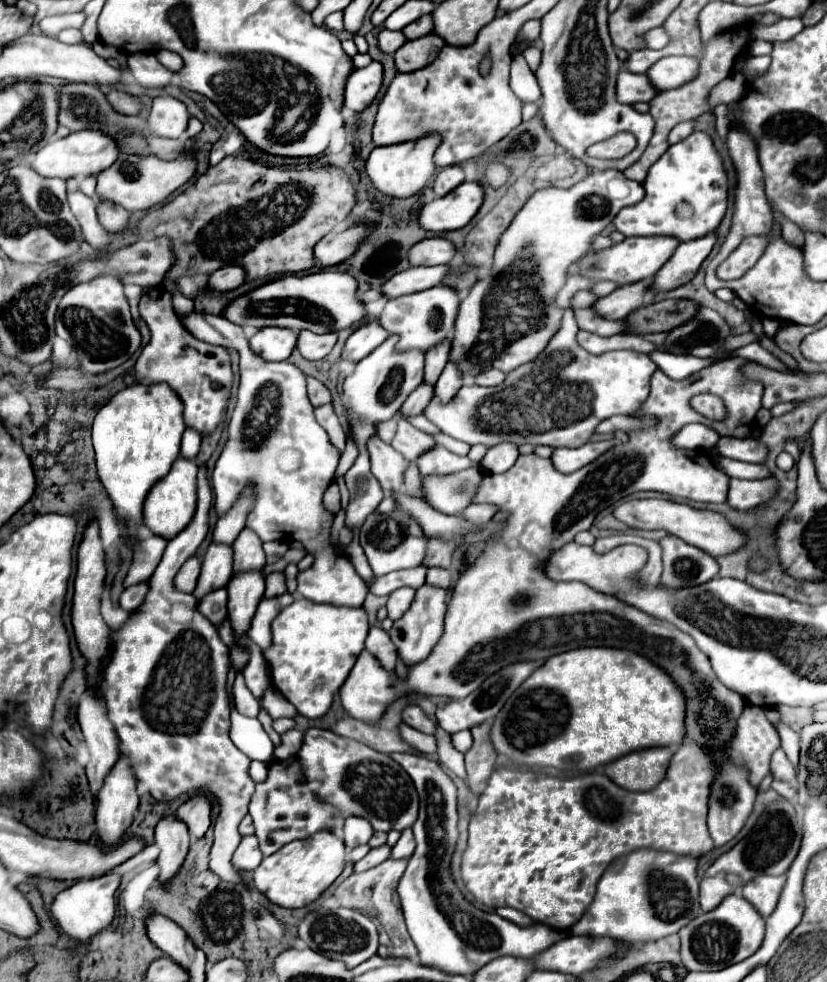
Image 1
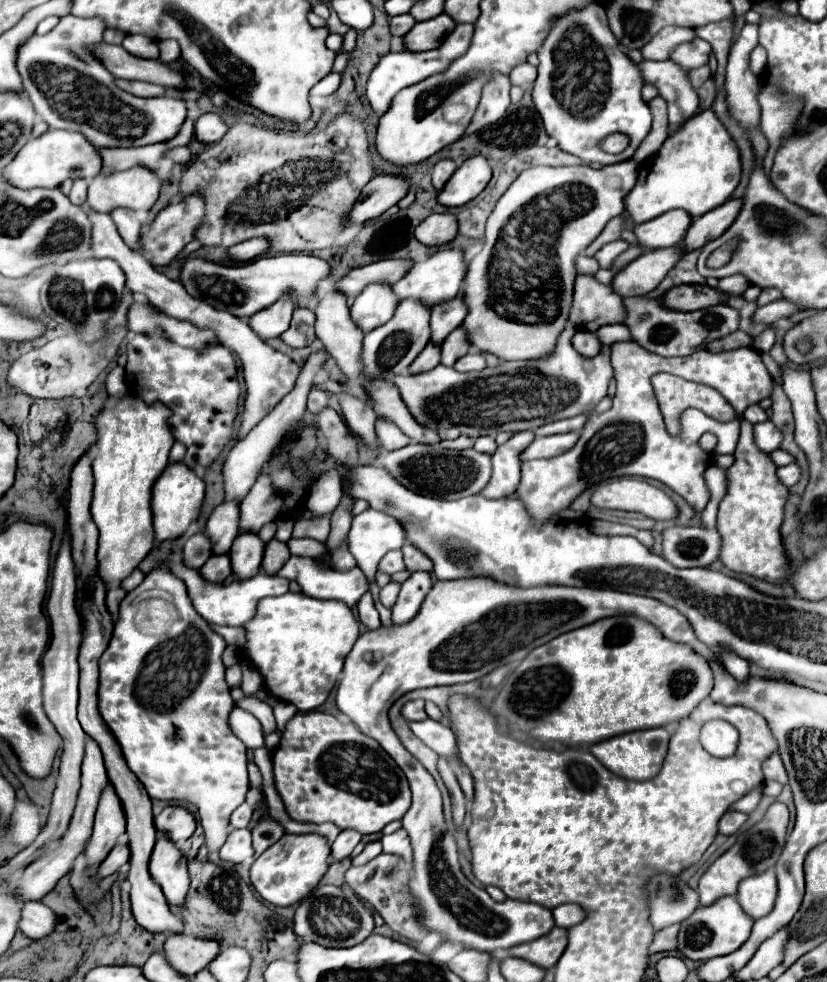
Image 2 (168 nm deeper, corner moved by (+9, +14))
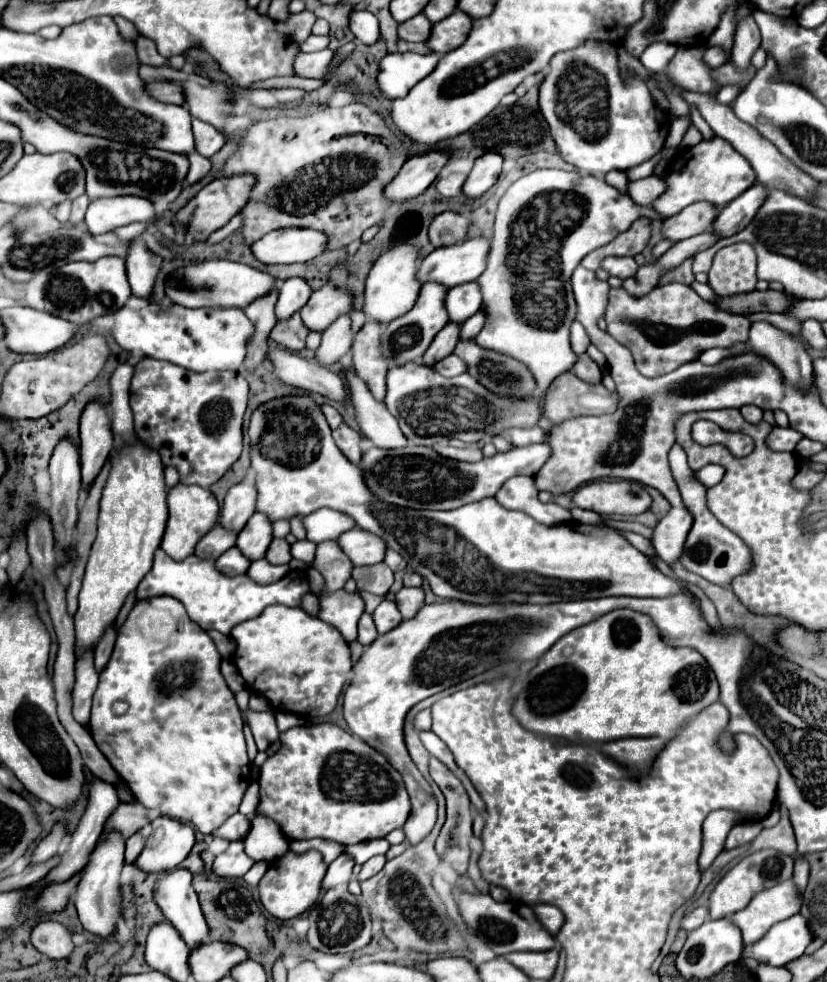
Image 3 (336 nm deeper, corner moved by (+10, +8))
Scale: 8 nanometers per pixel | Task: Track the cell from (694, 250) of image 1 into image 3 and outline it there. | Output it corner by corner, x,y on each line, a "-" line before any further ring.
762,184
748,188
740,198
736,198
736,202
730,202
720,210
718,218
714,220
714,232
720,236
732,236
744,230
752,222
752,218
758,214
766,196
768,194

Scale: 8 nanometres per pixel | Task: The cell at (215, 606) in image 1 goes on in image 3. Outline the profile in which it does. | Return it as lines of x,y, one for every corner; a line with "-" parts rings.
236,546
226,550
218,560
216,560
216,566
220,572
228,574
228,576
236,576
236,574
244,574
248,568
250,568
252,560
246,558

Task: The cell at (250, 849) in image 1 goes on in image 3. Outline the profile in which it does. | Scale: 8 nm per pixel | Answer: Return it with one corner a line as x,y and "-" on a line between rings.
236,840
236,842
230,842
226,852
216,856
212,872
220,878
242,878
252,868
252,864
254,862
244,852
244,844

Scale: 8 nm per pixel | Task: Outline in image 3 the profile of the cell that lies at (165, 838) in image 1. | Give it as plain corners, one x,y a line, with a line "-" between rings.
176,868
166,874
166,878
156,884
154,900
192,950
208,942
208,924
192,888
190,870

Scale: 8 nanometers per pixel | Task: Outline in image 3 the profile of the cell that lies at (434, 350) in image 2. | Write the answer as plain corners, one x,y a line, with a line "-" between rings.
446,324
440,332
438,332
438,336
434,338
434,342
430,344
430,348
426,350
426,354
424,354
424,364
428,364
428,366
432,366
432,362
438,362
440,358
444,358
444,356
448,356
448,354
452,354
454,352
454,346
458,344
458,340
460,340
460,324

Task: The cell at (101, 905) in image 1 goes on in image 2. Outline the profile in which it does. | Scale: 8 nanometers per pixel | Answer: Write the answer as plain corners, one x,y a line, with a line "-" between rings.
117,844
109,856
99,864
97,868
97,878
107,878
113,872
117,872
119,866
123,866
123,862
129,862
129,848
125,844

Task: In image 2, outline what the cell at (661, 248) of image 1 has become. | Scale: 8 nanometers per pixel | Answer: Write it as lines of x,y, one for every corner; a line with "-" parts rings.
667,212
665,216
657,216
645,224
635,226
633,234
637,238
637,246
649,252
679,244
689,224
691,216
685,216
685,212

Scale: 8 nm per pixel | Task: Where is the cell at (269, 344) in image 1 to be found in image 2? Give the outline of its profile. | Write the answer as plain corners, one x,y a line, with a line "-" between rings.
283,296
281,300
277,300
277,304
253,314
249,318
249,326
263,340
279,338
289,328
291,314
293,314
293,300
291,296

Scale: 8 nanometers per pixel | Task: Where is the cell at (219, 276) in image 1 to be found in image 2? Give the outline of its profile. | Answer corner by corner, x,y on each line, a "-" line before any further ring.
247,240
241,244
235,244
233,248
229,248
229,258
233,262
249,262
261,254
265,254
265,248
269,244
265,244
263,240

